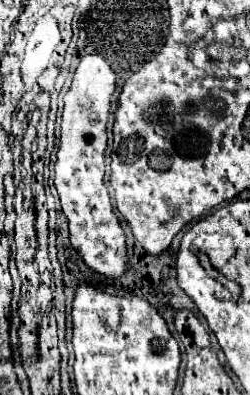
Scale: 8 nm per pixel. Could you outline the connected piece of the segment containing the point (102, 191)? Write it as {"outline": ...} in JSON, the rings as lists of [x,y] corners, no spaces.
{"outline":[[[85,55],[85,59],[79,63],[71,89],[63,97],[63,115],[61,115],[61,127],[59,127],[59,151],[55,161],[55,187],[59,191],[63,213],[69,219],[69,233],[71,233],[71,245],[79,251],[81,259],[97,273],[107,277],[119,277],[125,273],[127,265],[127,253],[125,253],[125,233],[121,231],[121,225],[113,213],[113,207],[109,205],[109,193],[103,183],[105,175],[105,161],[103,153],[107,147],[107,117],[111,111],[111,91],[115,89],[115,75],[111,73],[111,67],[99,57],[99,55]]]}

